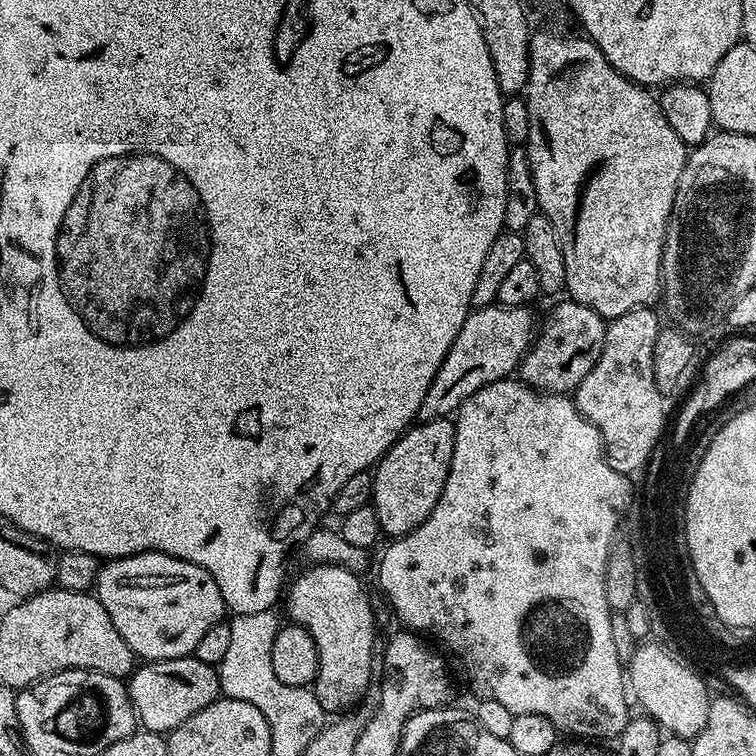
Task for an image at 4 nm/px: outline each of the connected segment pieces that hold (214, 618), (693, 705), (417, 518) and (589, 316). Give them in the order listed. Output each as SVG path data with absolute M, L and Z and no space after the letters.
M164 552L109 559L98 574L94 595L110 614L114 630L122 634L122 642L144 662L193 655L206 630L226 616L222 594L212 575L202 566Z
M640 642L635 645L632 649L632 656L628 661L626 661L626 684L630 689L631 695L634 697L636 695L636 700L641 704L643 711L647 713L647 715L651 716L653 720L656 721L657 724L660 725L661 729L665 733L674 735L674 736L683 736L685 738L695 738L695 736L702 730L702 726L706 724L706 714L708 713L708 705L710 703L710 695L708 696L708 688L704 685L704 680L699 676L698 673L695 672L691 667L693 666L691 663L685 662L677 657L674 653L668 652L667 649L664 648L664 645L659 642Z
M451 419L416 422L374 465L371 506L378 514L380 531L385 537L402 537L426 522L442 494L442 486L446 486L455 441L456 426Z
M571 298L564 301L539 325L528 352L520 359L518 376L523 383L537 388L539 392L572 394L590 374L598 354L602 354L606 321L590 306L580 304Z

